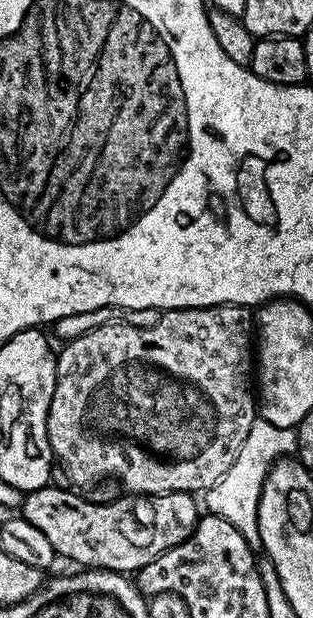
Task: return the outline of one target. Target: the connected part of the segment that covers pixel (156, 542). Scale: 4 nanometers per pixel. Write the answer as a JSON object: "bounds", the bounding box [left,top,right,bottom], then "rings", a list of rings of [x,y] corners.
{"bounds":[19,485,199,573],"rings":[[[46,485],[28,492],[22,498],[19,508],[20,518],[26,519],[47,541],[51,541],[54,552],[85,569],[100,569],[118,573],[136,573],[143,565],[155,561],[167,549],[179,545],[197,527],[199,503],[187,491],[169,491],[156,496],[162,518],[154,527],[154,536],[147,541],[147,531],[135,527],[133,531],[119,531],[123,527],[123,513],[115,513],[113,502],[107,502],[107,525],[105,521],[85,521],[84,494],[64,491],[61,487]]]}

